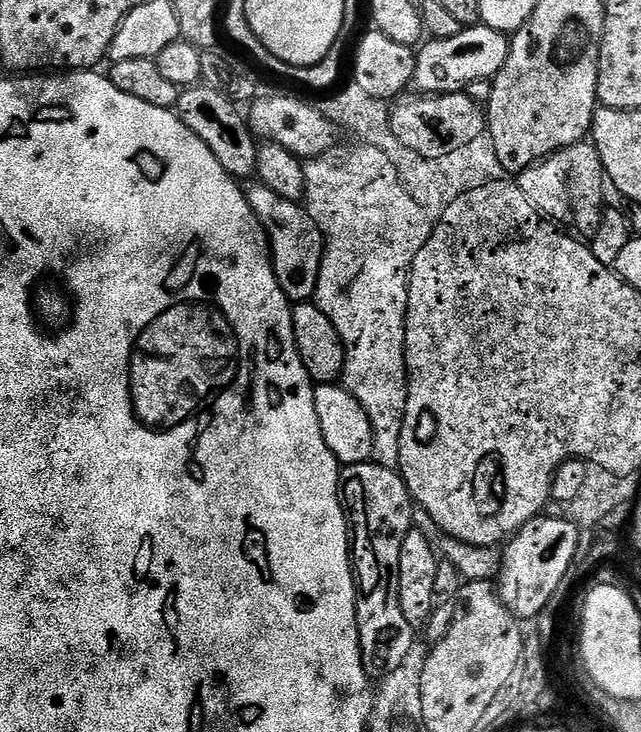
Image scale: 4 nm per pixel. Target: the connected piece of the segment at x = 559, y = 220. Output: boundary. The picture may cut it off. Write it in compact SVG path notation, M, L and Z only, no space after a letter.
M590 142L563 148L545 160L530 165L524 172L519 173L518 183L522 194L530 198L530 202L539 212L543 212L549 220L555 220L557 224L581 237L595 236L598 226L604 222L606 177L602 158Z

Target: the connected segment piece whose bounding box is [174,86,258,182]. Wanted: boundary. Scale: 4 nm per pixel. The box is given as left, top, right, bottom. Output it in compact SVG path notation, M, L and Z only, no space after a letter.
M193 86L181 91L174 112L181 123L194 134L198 134L198 138L202 138L206 146L210 146L210 154L218 162L222 162L224 169L237 181L244 182L247 176L255 177L258 140L248 126L245 113L236 108L239 108L237 101L226 98L226 94L218 94L218 90L207 86Z

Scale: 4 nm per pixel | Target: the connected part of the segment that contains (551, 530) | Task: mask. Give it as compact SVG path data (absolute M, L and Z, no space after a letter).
M544 514L526 522L526 526L518 529L515 536L511 537L502 548L503 564L498 575L500 598L504 601L505 606L512 611L512 615L524 622L536 618L539 612L548 606L550 598L561 591L562 578L566 578L566 570L570 570L570 562L582 539L581 529L571 519L559 520L556 516L548 515Z

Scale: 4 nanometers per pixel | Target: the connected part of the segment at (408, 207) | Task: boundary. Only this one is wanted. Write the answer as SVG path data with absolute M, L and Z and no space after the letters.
M372 142L361 143L361 148L352 148L349 152L344 152L341 156L327 154L309 159L304 165L306 174L306 190L304 191L303 207L306 209L308 217L311 218L320 228L324 235L324 261L318 274L318 286L314 302L334 322L334 330L338 330L338 338L342 338L344 343L344 375L342 377L343 387L348 389L349 394L358 398L362 410L370 418L370 426L374 434L374 450L372 460L375 463L387 468L399 469L400 467L400 447L402 446L402 422L406 418L406 402L408 401L408 367L404 357L404 347L406 346L406 317L408 316L408 279L412 277L412 263L414 258L426 246L426 242L432 236L434 220L430 213L415 200L410 194L410 190L400 181L398 170L394 162L388 157L387 151L383 147L375 148Z

